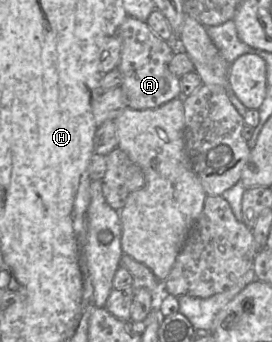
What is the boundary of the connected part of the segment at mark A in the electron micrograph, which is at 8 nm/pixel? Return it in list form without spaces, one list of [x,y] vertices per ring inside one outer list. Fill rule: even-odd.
[[[132,16],[126,17],[118,27],[116,35],[122,42],[118,66],[127,107],[135,110],[156,108],[181,96],[180,77],[174,75],[168,68],[174,54],[183,51],[177,37],[164,40],[149,27],[146,21]]]

